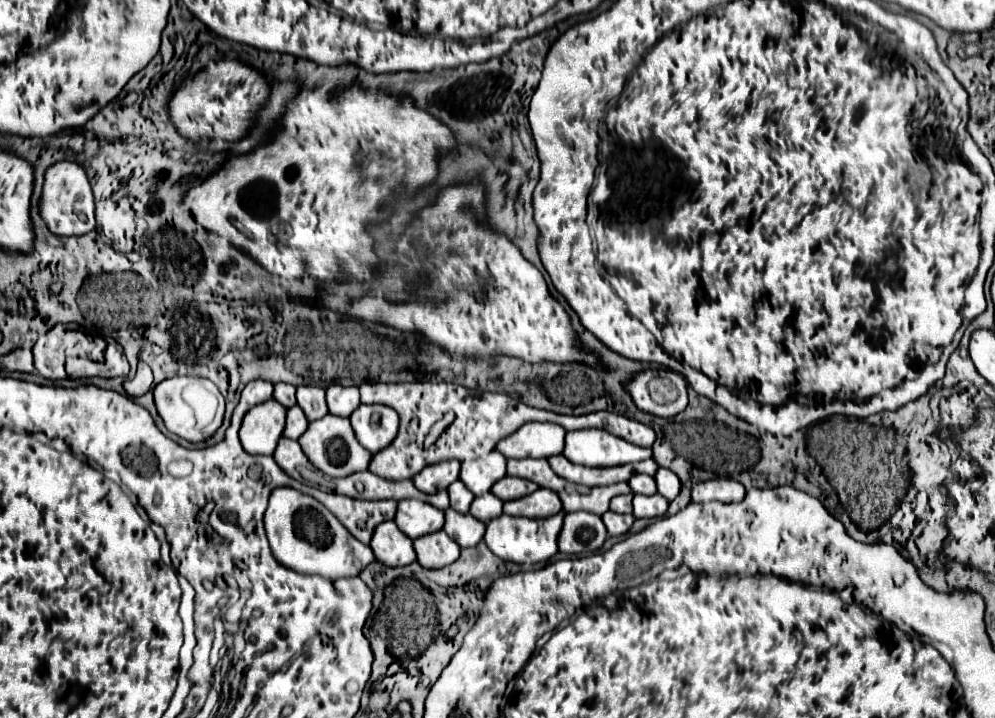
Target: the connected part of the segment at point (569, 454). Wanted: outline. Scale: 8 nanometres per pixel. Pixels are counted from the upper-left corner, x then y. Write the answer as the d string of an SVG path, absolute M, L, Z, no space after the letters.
M575 430L565 436L563 456L581 466L621 466L651 458L651 448L637 448L605 430Z

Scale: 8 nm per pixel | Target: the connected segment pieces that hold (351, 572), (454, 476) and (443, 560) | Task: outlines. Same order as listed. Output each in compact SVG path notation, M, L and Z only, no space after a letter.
M277 488L271 492L269 496L269 508L265 512L265 532L269 538L269 546L273 556L277 558L277 562L281 562L283 566L295 570L295 572L309 572L309 574L319 574L325 578L349 578L349 576L357 576L367 564L371 564L375 560L373 550L359 542L357 538L353 538L347 528L321 504L317 502L313 496L301 494L295 488Z
M447 460L447 462L439 462L439 464L431 464L431 466L423 468L413 478L413 484L421 492L433 494L433 492L445 490L455 480L459 480L459 462L457 460Z
M443 530L437 534L427 534L415 540L417 562L423 568L443 568L459 558L459 544L449 538Z

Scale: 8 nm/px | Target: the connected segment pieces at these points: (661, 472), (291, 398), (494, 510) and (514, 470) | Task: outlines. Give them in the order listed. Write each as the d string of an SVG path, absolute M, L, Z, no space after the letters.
M659 468L657 474L655 474L655 482L657 482L657 492L661 496L665 496L669 502L675 500L675 496L679 494L679 488L681 488L681 482L679 478L667 470L667 468Z
M277 384L273 398L275 398L279 404L283 404L285 408L295 406L295 404L297 404L297 402L295 402L295 386L291 386L291 384Z
M487 492L483 496L477 496L471 502L471 514L481 522L489 522L503 514L503 502L497 496L493 496L491 492Z
M523 458L523 460L507 460L507 474L509 476L519 476L525 480L533 480L541 488L549 488L553 492L563 492L565 480L561 480L547 464L547 460L533 460L533 458Z

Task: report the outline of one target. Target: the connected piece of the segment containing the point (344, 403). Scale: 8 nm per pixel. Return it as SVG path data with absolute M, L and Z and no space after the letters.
M331 384L327 388L327 406L329 412L335 416L351 416L353 410L359 406L359 388L355 386L339 386Z

